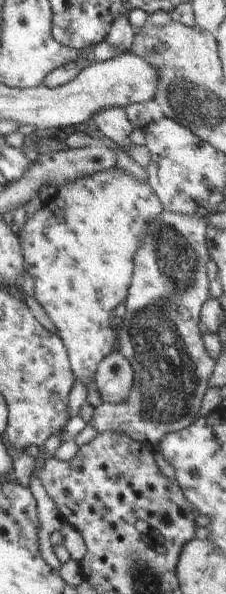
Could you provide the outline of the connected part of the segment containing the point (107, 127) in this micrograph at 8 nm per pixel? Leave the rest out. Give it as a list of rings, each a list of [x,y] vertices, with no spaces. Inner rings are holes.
[[[106,108],[98,112],[93,119],[98,129],[127,153],[130,145],[133,144],[129,140],[130,134],[136,127],[126,118],[124,109]]]

